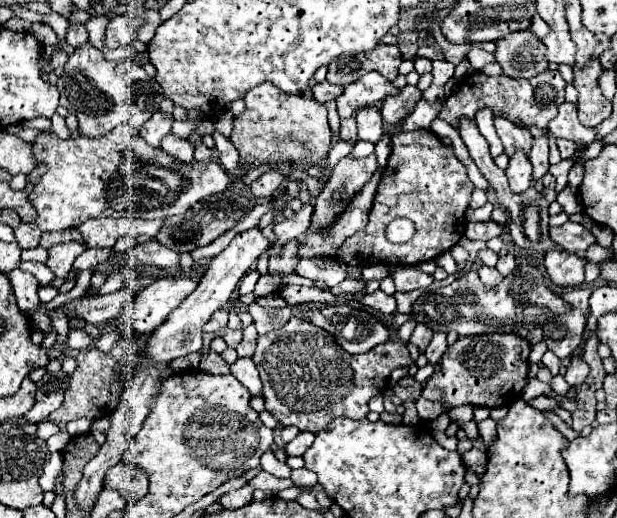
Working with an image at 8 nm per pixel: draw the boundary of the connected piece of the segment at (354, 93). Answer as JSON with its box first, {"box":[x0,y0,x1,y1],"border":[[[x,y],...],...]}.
{"box":[336,72,398,118],"border":[[[370,72],[370,74],[362,76],[354,84],[344,88],[344,92],[336,100],[338,102],[338,114],[340,114],[340,118],[350,118],[362,106],[378,104],[390,94],[398,94],[398,88],[394,88],[380,74]]]}

